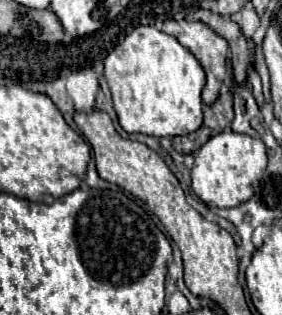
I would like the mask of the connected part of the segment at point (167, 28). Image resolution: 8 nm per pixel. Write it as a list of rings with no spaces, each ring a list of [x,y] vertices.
[[[165,21],[163,23],[163,31],[173,35],[185,49],[189,49],[197,61],[201,63],[201,67],[205,69],[207,73],[207,85],[203,89],[203,103],[213,103],[217,97],[219,97],[219,89],[221,89],[221,83],[225,79],[225,65],[227,65],[227,41],[223,37],[219,37],[213,29],[209,29],[207,25],[203,25],[201,21]]]

